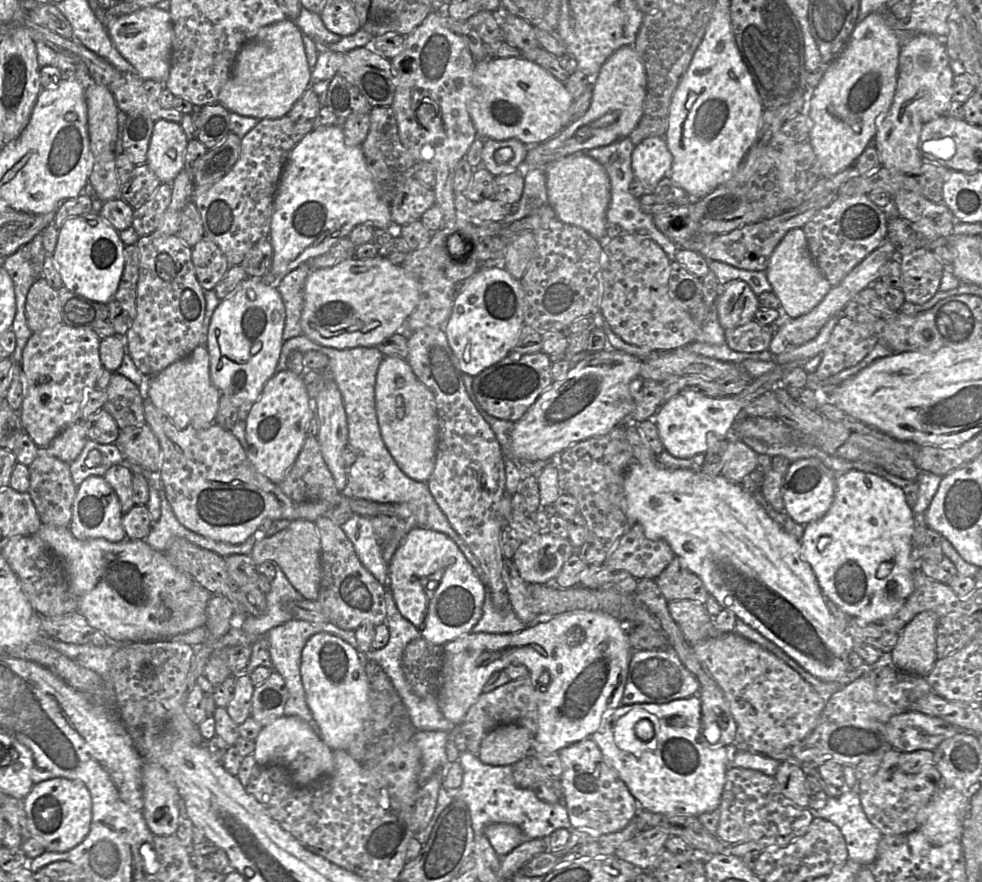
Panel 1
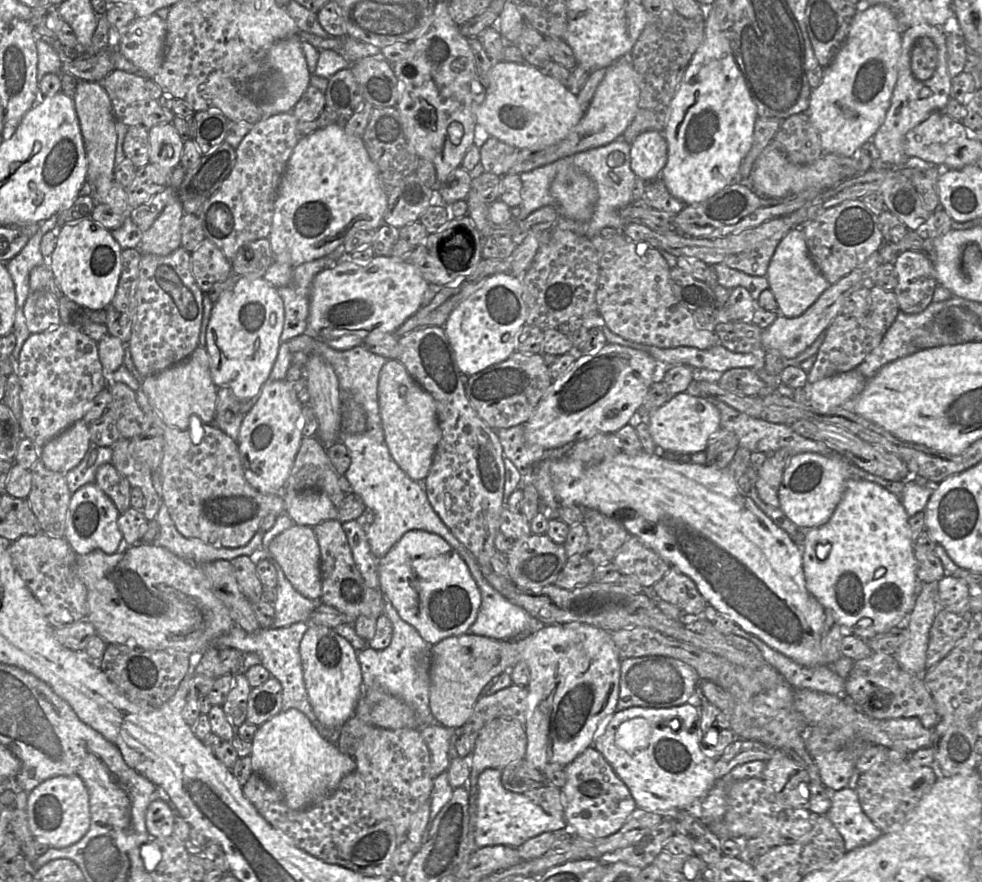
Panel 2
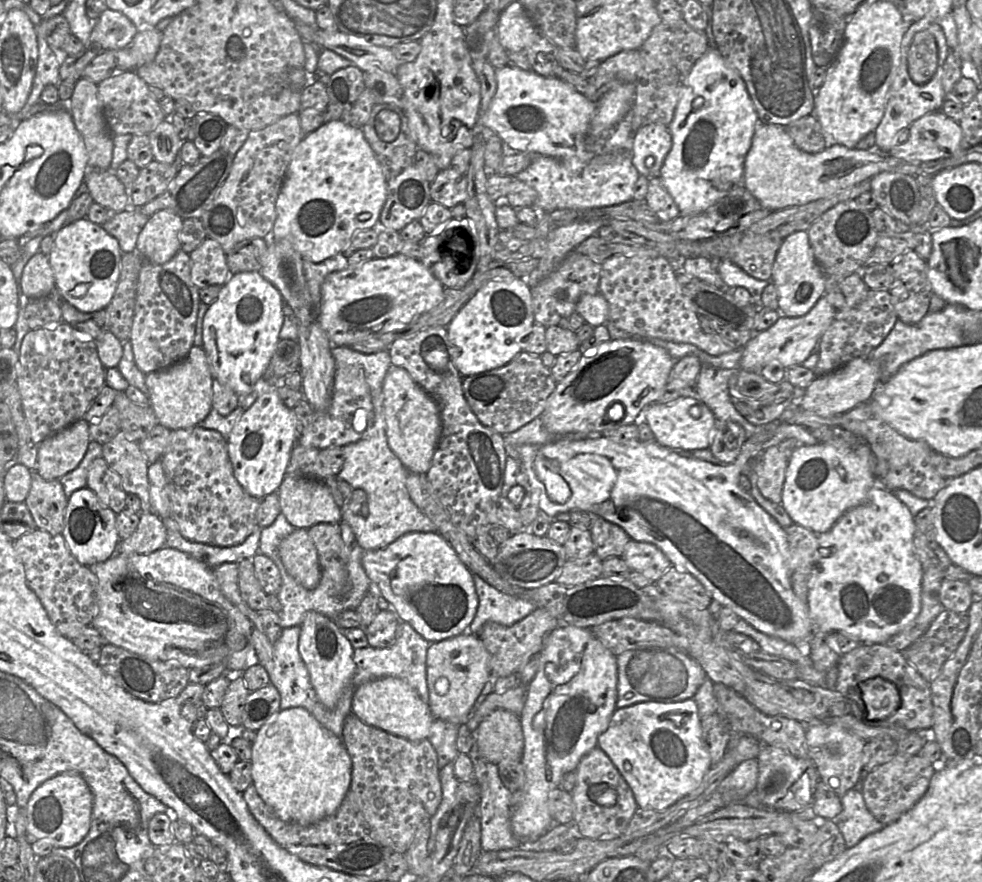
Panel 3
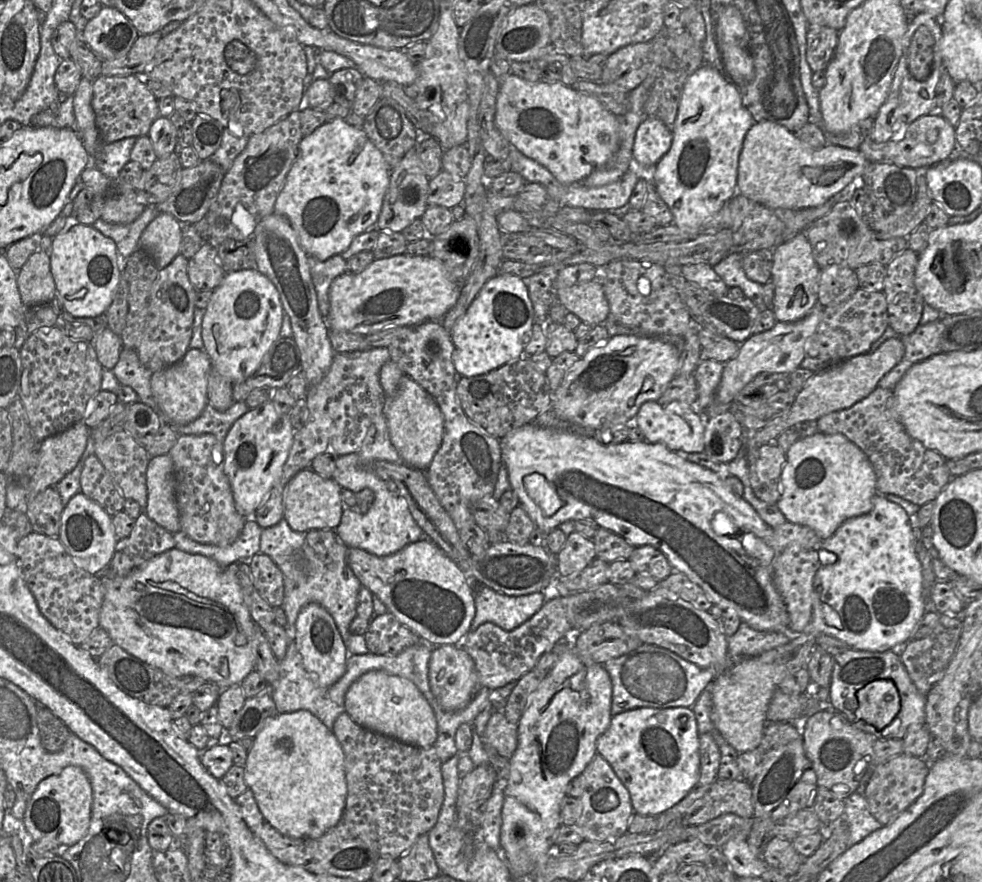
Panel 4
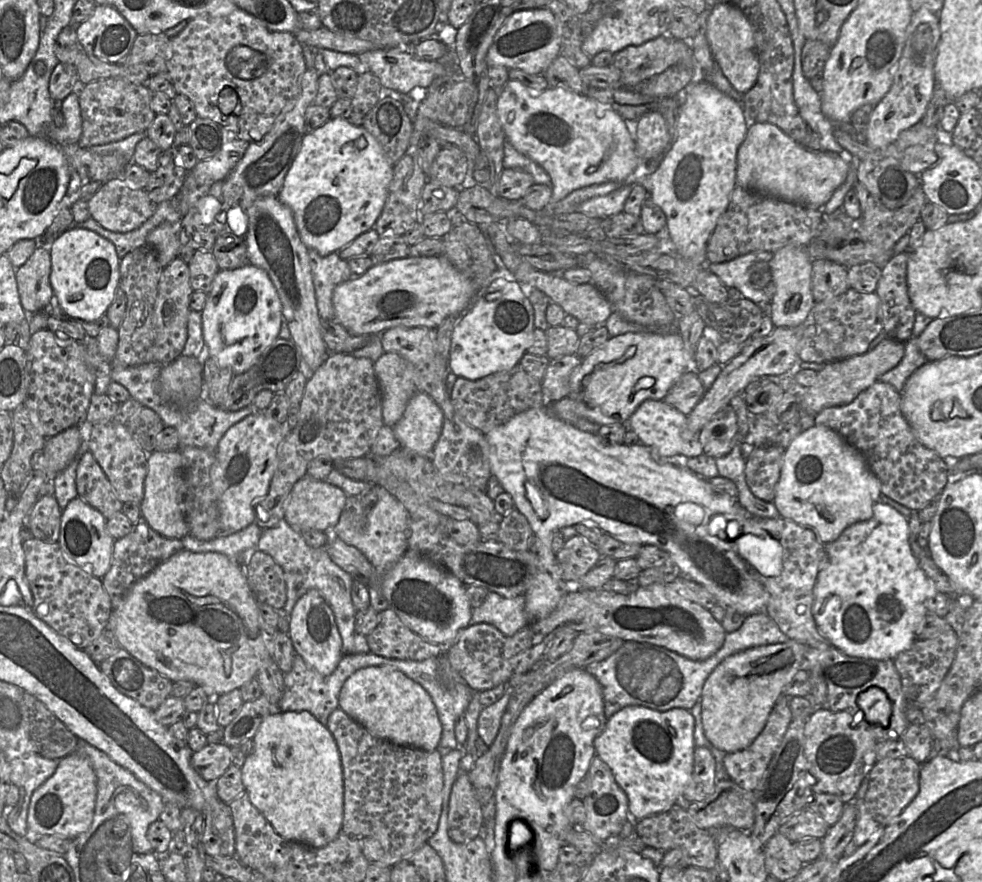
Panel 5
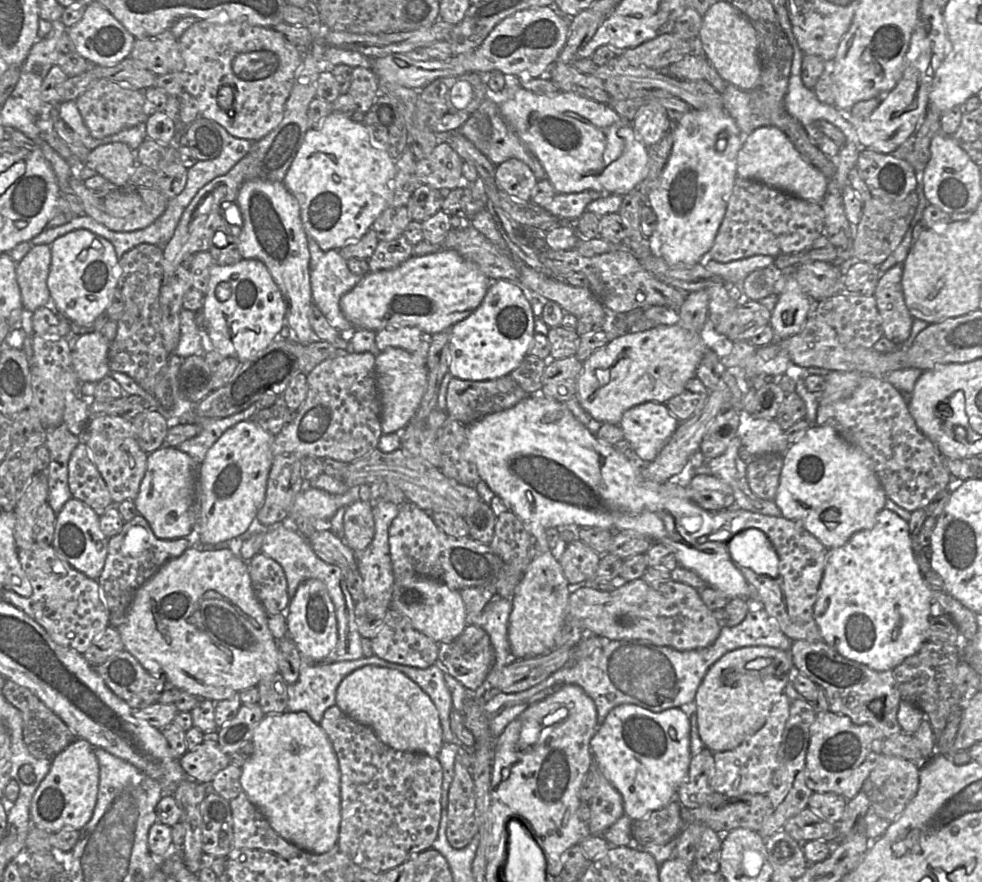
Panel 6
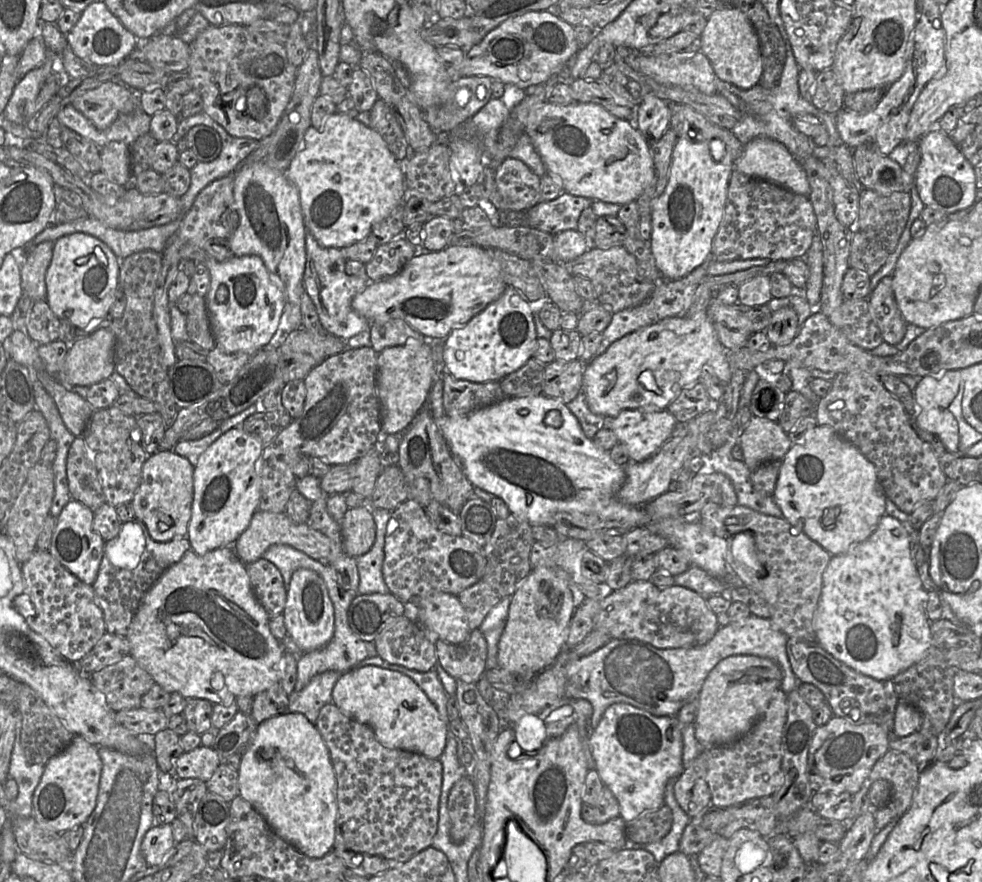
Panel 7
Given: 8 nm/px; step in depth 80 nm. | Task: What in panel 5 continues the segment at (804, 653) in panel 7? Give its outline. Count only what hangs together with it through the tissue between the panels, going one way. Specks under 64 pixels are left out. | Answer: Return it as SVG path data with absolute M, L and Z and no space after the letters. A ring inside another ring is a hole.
M834 646L827 649L807 647L801 669L810 674L821 674L827 684L826 707L834 712L844 711L854 718L858 727L870 730L879 741L901 740L903 734L910 726L906 718L908 701L904 695L901 678L895 667L894 660L875 660L852 657L844 654ZM877 686L883 689L892 702L892 715L887 726L868 722L864 717L863 710L857 704L858 695L869 687Z

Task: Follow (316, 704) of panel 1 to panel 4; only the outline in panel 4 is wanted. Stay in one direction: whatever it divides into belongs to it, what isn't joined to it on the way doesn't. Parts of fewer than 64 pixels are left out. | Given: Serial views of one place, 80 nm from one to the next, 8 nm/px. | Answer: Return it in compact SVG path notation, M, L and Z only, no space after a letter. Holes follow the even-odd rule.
M309 603L298 614L294 639L305 668L321 687L335 684L346 672L349 651L330 613L317 603Z

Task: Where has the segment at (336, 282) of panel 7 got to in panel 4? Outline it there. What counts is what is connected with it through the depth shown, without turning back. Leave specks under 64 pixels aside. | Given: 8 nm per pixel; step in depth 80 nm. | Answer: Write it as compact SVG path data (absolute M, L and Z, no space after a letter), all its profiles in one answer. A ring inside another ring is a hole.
M308 255L307 261L317 295L318 308L325 319L330 309L330 285L336 277L348 272L347 260L341 255L334 255L325 261L320 261Z

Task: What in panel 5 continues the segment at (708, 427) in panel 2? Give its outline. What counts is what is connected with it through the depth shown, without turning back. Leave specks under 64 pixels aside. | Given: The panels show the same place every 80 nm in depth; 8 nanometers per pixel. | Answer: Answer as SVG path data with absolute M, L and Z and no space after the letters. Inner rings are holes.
M646 400L631 415L627 427L635 432L640 443L650 448L658 458L670 458L675 455L698 457L704 453L699 439L687 441L682 437L682 432L687 427L687 417L664 401Z

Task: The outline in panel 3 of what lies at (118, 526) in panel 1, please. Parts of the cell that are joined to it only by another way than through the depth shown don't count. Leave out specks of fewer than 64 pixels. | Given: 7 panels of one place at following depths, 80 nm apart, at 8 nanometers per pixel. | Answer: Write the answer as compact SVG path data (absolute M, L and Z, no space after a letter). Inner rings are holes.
M88 487L75 491L68 499L62 536L75 559L84 566L105 562L118 554L120 537L116 528L117 514L104 505Z

